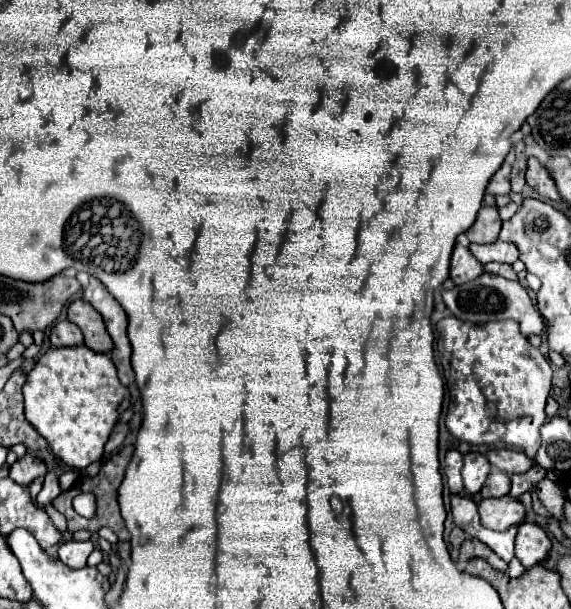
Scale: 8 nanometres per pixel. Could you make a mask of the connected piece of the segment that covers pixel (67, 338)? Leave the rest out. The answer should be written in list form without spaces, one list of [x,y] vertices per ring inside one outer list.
[[[59,321],[51,327],[51,345],[53,347],[75,347],[83,345],[81,329],[71,321]]]

